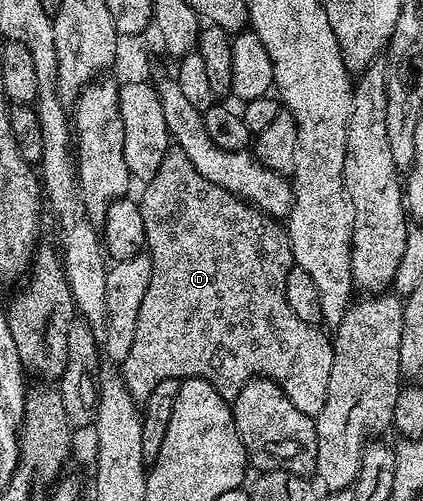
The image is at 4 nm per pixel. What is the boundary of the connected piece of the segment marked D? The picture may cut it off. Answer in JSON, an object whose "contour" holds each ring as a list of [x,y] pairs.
{"contour":[[[179,148],[169,149],[168,155],[162,160],[158,172],[143,187],[144,195],[139,195],[142,224],[144,225],[144,241],[146,252],[152,258],[152,271],[150,272],[150,288],[146,288],[146,296],[142,299],[142,308],[138,308],[138,328],[134,328],[134,344],[130,344],[130,353],[122,363],[122,377],[130,396],[137,404],[143,404],[154,392],[157,384],[167,378],[205,378],[222,397],[229,400],[238,396],[238,392],[252,378],[266,377],[272,379],[290,396],[290,404],[298,408],[298,412],[306,412],[313,416],[322,412],[326,392],[330,388],[330,368],[332,367],[332,343],[329,335],[320,326],[307,326],[290,308],[286,300],[286,276],[292,271],[292,245],[288,239],[287,229],[275,217],[265,216],[249,205],[243,198],[236,197],[228,190],[211,183],[187,158],[186,152]]]}

